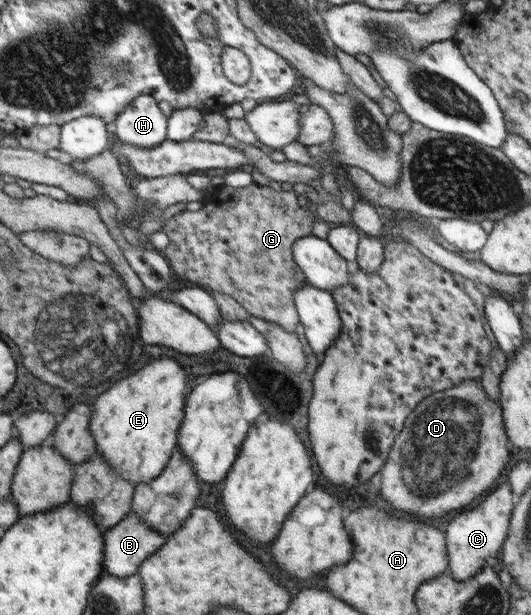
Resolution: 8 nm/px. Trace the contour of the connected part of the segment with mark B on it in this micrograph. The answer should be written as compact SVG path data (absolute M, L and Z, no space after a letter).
M132 510L126 518L104 531L104 537L106 542L104 574L118 578L138 573L141 564L168 539L168 536L150 530Z

